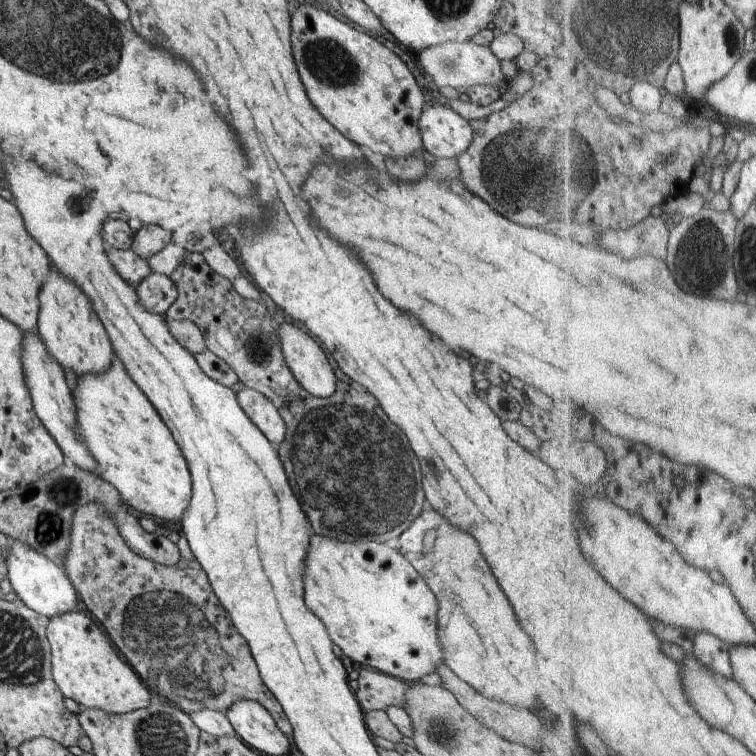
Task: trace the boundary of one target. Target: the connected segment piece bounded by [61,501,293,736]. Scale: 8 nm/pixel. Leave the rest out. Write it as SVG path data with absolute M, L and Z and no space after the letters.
M99 501L86 504L74 512L70 546L61 565L78 596L92 612L91 616L104 626L116 648L124 654L155 698L160 697L168 704L176 705L190 717L192 713L200 712L200 709L210 708L224 713L238 700L256 700L272 714L278 728L292 736L293 728L282 712L282 704L276 702L264 684L247 640L238 634L202 569L164 566L136 554L124 542L112 514L106 512Z

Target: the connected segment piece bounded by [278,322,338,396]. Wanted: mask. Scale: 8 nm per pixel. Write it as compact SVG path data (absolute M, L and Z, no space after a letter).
M284 322L278 330L284 360L296 382L314 396L330 396L336 390L337 378L324 351L294 323Z

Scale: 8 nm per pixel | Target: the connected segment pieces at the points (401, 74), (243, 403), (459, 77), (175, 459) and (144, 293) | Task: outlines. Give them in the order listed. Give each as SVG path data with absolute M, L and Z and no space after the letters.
M308 3L296 9L291 16L291 24L294 62L308 98L334 128L365 152L378 152L394 159L425 154L418 124L426 105L424 94L408 66L392 50L348 22L342 22L326 10Z
M242 387L236 393L240 408L275 446L281 444L286 434L285 420L274 403L260 392Z
M466 40L464 42L446 41L442 44L425 48L416 53L420 70L429 81L434 81L436 86L450 86L456 90L462 88L466 91L478 86L492 86L503 92L506 90L508 80L501 69L501 61L487 46L482 46Z
M114 354L106 372L78 377L74 392L76 432L94 456L99 475L120 493L125 506L139 516L176 522L192 494L191 474L164 419Z
M151 272L135 286L138 302L152 314L165 316L166 311L176 302L178 289L169 276Z

